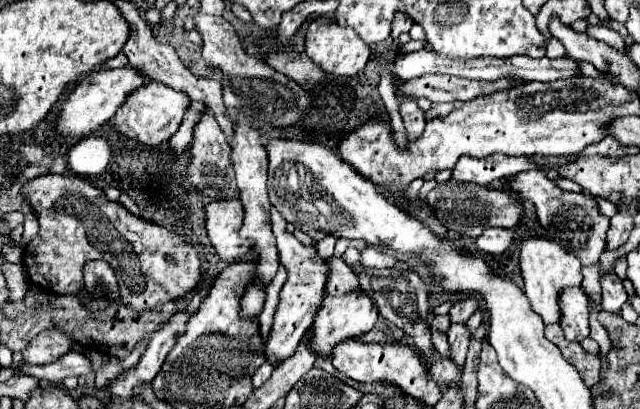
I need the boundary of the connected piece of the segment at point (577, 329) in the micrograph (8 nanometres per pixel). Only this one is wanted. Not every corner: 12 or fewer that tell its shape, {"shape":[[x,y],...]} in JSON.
{"shape":[[561,293],[561,327],[569,341],[589,337],[589,295]]}

